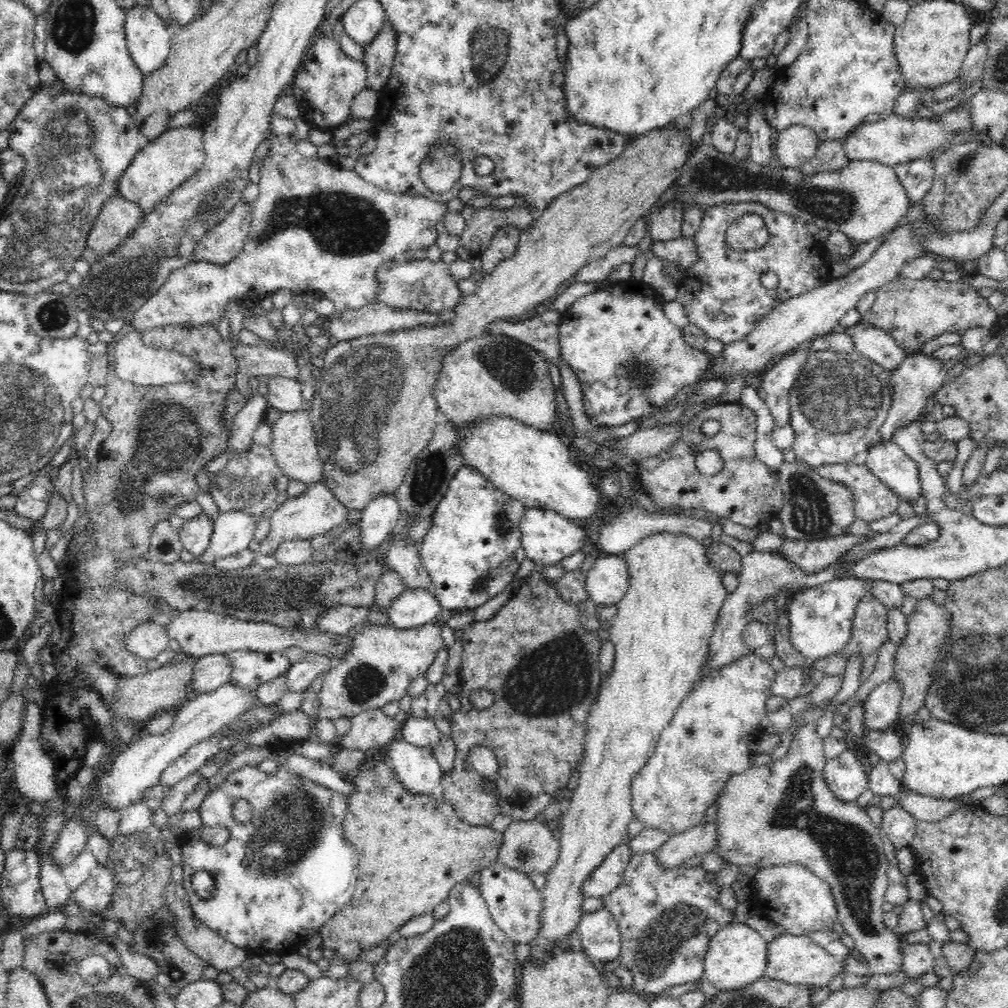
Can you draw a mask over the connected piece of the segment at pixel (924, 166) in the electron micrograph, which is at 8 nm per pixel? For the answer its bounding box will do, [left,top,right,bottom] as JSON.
[895,158,935,206]

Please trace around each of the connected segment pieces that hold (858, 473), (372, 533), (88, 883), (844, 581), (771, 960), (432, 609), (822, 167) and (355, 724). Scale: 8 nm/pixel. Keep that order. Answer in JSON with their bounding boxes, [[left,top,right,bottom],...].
[[813,463,900,523],[358,493,401,552],[72,863,116,918],[786,577,870,660],[765,934,843,988],[386,587,440,629],[800,141,851,176],[332,709,401,751]]

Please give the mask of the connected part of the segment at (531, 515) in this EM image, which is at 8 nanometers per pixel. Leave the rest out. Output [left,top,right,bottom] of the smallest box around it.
[519,507,588,567]

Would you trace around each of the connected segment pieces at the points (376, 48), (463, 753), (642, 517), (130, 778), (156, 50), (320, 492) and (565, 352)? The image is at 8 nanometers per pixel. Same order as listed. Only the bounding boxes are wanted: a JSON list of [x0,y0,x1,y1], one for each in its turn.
[[363,20,396,93],[440,570,602,826],[596,504,712,556],[91,684,257,816],[125,4,170,75],[258,479,349,555],[561,279,711,426]]

